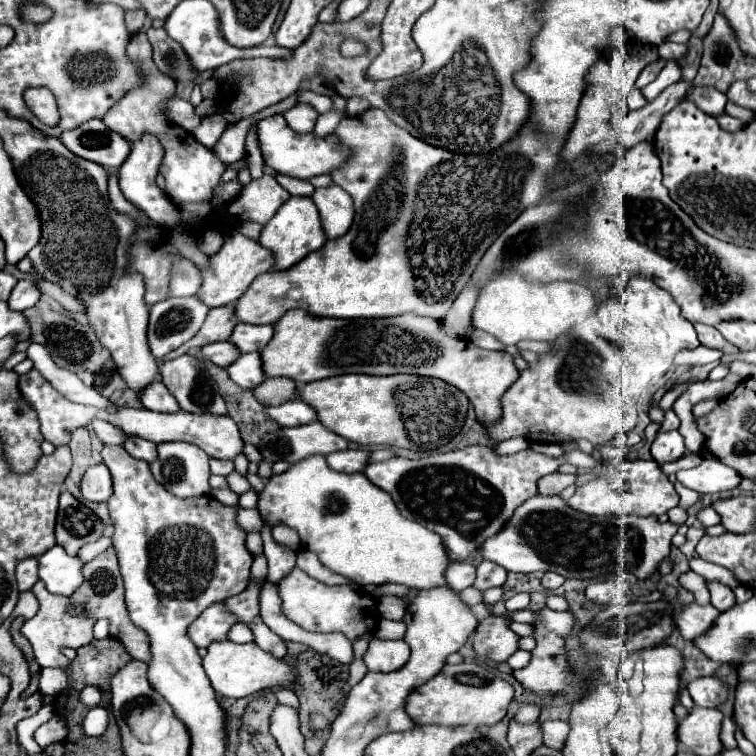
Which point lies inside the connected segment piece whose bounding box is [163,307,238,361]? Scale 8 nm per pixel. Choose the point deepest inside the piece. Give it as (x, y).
(221, 321)

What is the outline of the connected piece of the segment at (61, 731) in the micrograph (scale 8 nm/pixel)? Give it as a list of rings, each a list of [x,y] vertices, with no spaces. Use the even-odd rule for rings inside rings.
[[[56,715],[56,717],[52,717],[48,723],[44,723],[44,725],[40,725],[40,727],[36,729],[34,739],[36,739],[36,743],[38,743],[42,749],[46,749],[48,745],[62,741],[62,739],[66,737],[66,733],[68,733],[68,727],[66,727],[64,719],[60,719],[60,717]]]

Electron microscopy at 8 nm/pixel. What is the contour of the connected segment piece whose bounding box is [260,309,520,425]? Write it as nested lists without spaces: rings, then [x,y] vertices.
[[[290,309],[274,323],[274,337],[260,351],[262,371],[266,377],[290,377],[298,385],[344,375],[344,373],[366,373],[366,375],[396,375],[412,373],[424,377],[442,379],[458,387],[474,405],[476,419],[482,425],[496,425],[502,419],[502,395],[518,379],[512,355],[506,351],[486,351],[470,343],[468,339],[452,339],[440,331],[438,319],[420,317],[414,313],[388,317],[388,319],[328,319],[314,317],[304,309]]]

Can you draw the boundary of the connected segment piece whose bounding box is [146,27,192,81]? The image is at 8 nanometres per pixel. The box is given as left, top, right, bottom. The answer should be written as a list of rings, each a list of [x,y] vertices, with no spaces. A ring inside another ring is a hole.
[[[150,27],[146,35],[148,35],[148,41],[152,43],[154,63],[162,73],[170,75],[174,81],[192,81],[192,67],[180,43],[170,39],[162,27],[160,29]]]

